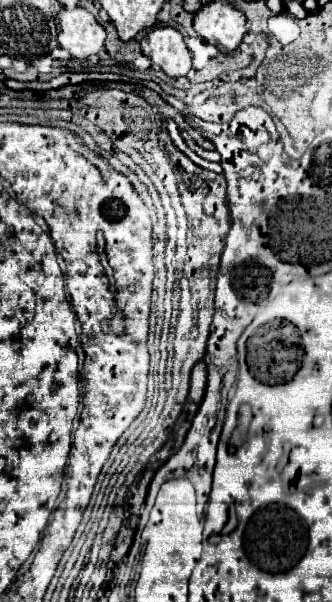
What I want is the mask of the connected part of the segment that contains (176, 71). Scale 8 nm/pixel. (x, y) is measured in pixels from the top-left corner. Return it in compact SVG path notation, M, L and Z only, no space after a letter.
M156 27L142 39L142 53L168 77L182 77L192 69L192 53L174 27Z

